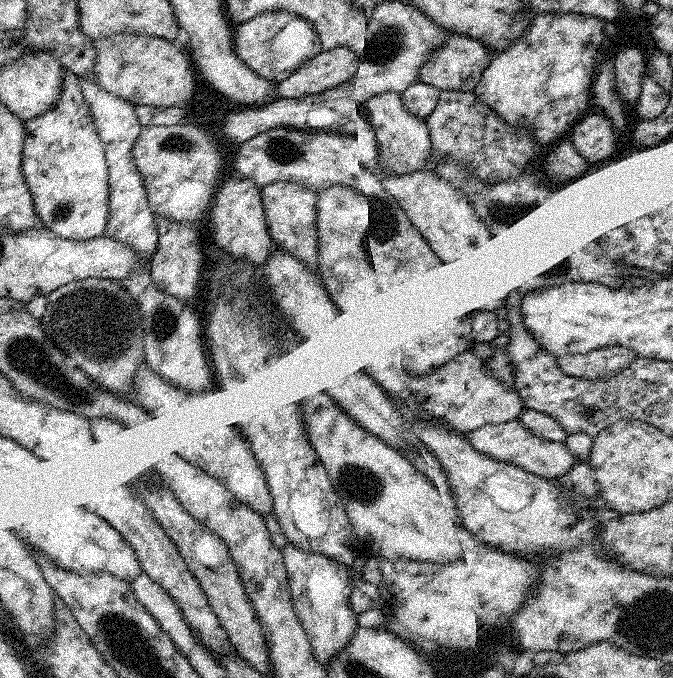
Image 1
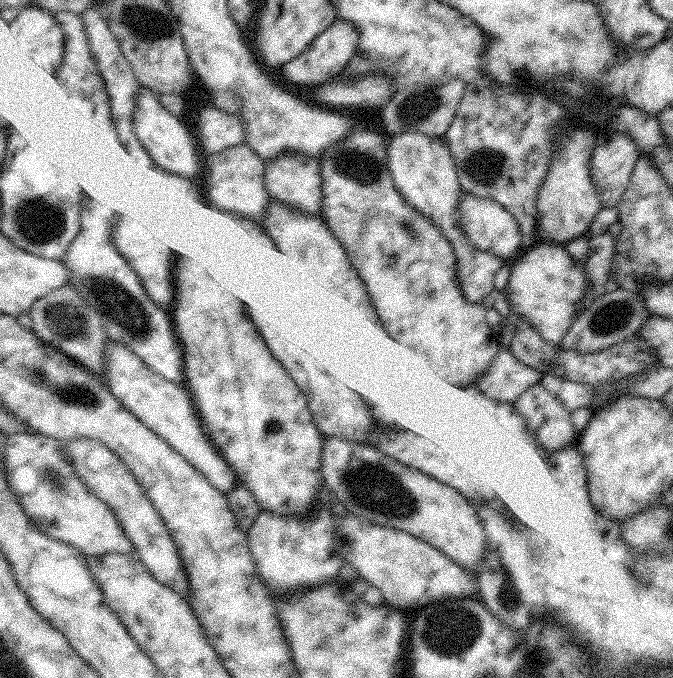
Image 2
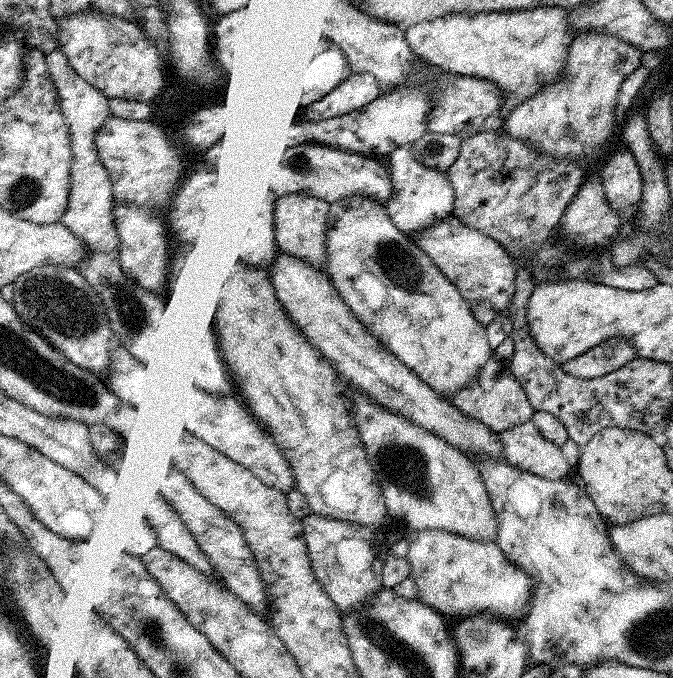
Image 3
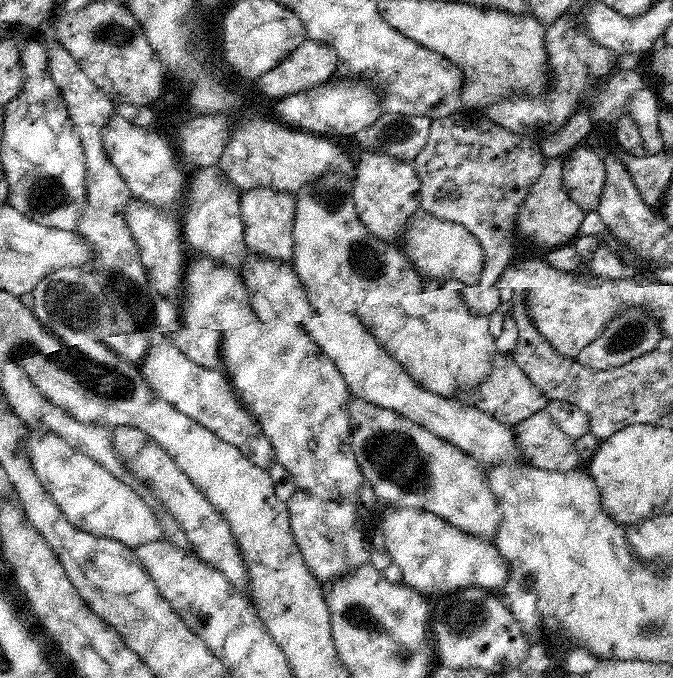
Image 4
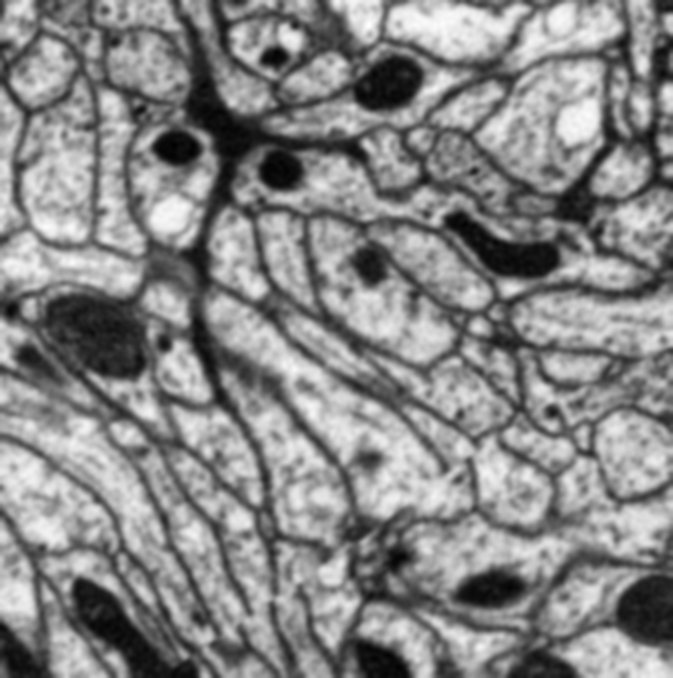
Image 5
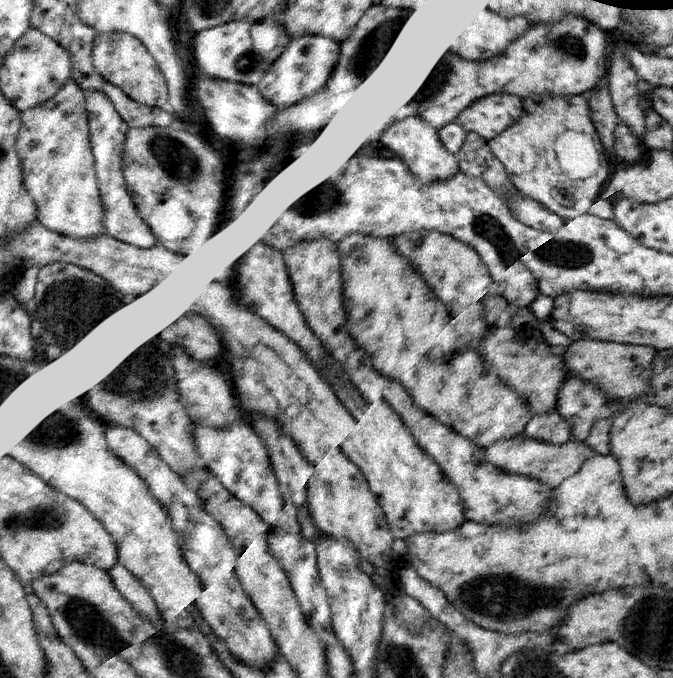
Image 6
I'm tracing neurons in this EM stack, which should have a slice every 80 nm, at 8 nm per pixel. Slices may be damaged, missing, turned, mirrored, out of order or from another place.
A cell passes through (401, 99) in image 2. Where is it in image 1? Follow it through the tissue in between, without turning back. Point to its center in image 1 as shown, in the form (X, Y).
(420, 100)

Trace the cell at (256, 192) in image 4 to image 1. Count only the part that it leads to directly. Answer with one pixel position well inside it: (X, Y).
(289, 208)

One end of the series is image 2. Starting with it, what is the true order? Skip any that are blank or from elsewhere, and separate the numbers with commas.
2, 4, 3, 1, 5, 6

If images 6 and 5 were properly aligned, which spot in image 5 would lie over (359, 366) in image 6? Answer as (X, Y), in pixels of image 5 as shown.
(354, 339)

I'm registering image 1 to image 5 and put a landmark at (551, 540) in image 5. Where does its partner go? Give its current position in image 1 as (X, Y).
(544, 550)

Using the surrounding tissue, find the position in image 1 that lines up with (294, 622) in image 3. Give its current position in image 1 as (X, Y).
(277, 660)

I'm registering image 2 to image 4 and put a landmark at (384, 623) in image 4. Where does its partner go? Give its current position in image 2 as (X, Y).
(360, 644)

